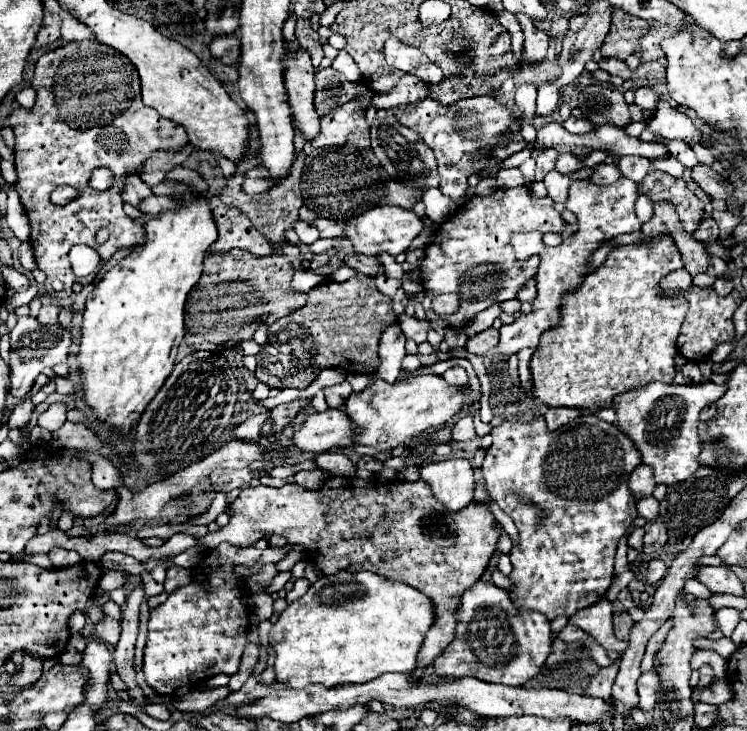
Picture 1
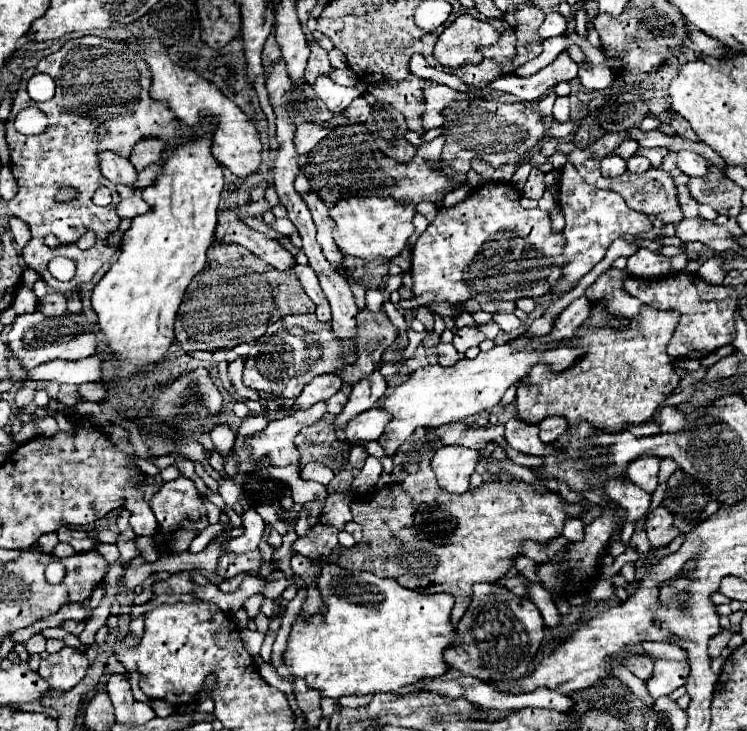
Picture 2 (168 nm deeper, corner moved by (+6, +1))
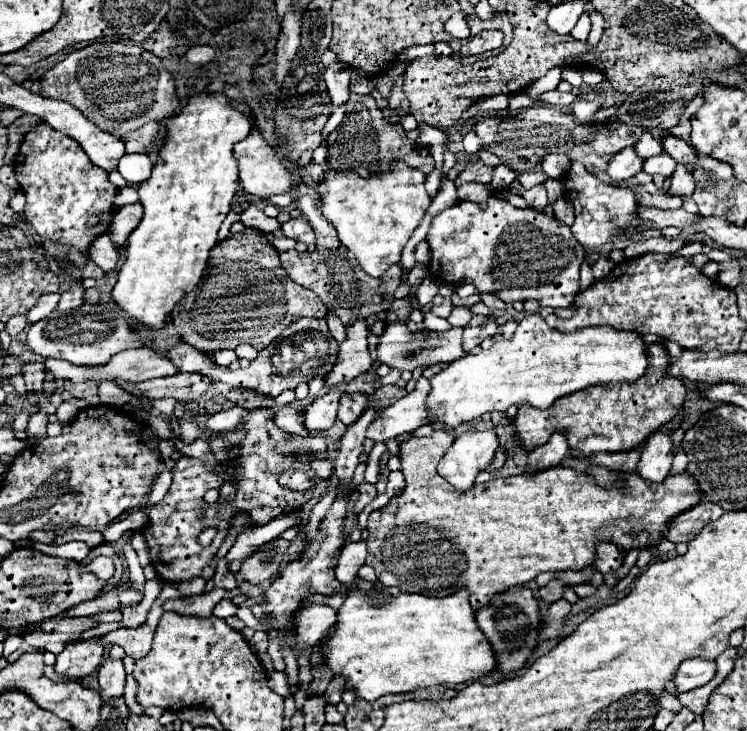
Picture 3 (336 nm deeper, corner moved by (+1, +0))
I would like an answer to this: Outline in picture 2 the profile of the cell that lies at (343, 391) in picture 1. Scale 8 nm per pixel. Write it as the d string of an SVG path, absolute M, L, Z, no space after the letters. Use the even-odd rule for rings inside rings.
M337 392L337 394L333 394L329 400L327 400L327 410L329 410L329 414L339 414L341 410L343 410L343 404L347 402L347 396L343 394L343 392Z

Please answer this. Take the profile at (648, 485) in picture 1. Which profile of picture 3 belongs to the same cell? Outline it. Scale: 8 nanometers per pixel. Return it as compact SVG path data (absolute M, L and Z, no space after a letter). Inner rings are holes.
M654 431L642 449L642 457L636 467L636 473L650 483L662 483L668 477L674 457L672 441L668 433L670 431Z

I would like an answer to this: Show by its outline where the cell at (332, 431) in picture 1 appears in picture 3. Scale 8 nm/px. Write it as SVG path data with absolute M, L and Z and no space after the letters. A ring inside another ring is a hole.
M420 377L414 391L406 393L392 405L388 405L368 427L372 441L396 439L402 433L412 433L424 425L424 397L428 395L428 379Z

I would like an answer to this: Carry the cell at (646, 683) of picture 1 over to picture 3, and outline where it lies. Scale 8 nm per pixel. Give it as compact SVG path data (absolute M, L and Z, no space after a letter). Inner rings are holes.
M688 659L682 661L676 669L672 683L676 685L676 693L684 693L696 687L706 685L716 675L716 663L704 659Z

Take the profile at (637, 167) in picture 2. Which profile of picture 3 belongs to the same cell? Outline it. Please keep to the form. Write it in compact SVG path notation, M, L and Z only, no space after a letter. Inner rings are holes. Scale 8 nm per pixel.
M662 153L662 155L658 155L658 157L650 157L650 159L646 159L642 171L650 173L650 175L660 173L660 175L664 175L664 177L670 177L670 175L674 173L674 167L676 167L676 161L674 161L670 155Z

